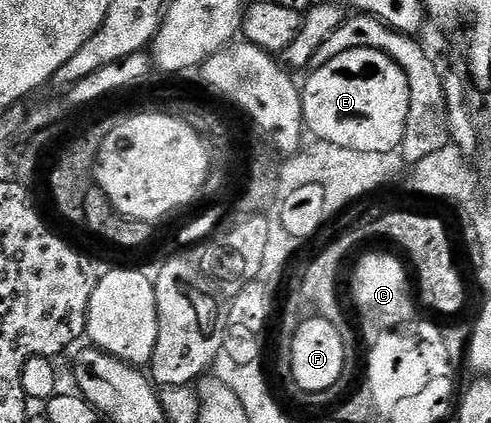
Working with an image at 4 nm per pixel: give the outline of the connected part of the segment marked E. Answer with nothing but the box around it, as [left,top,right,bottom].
[301,48,407,153]

